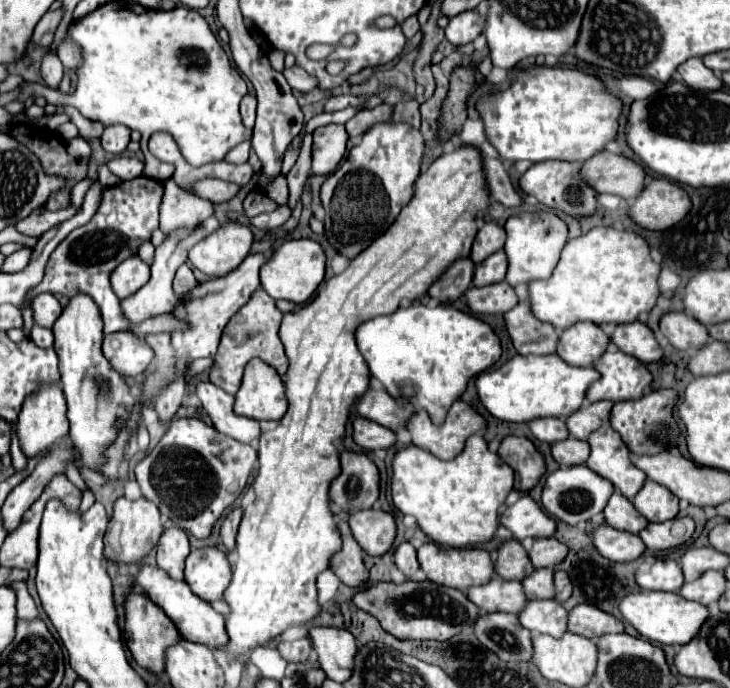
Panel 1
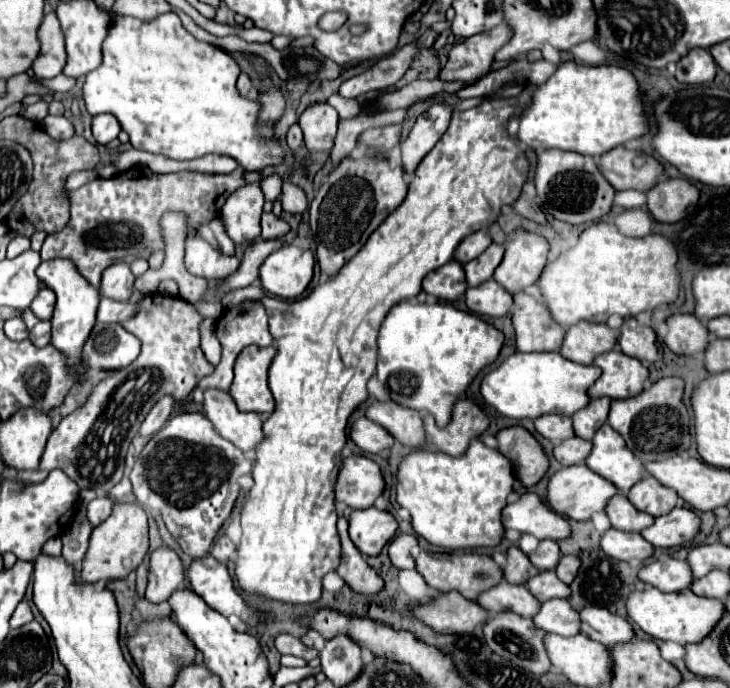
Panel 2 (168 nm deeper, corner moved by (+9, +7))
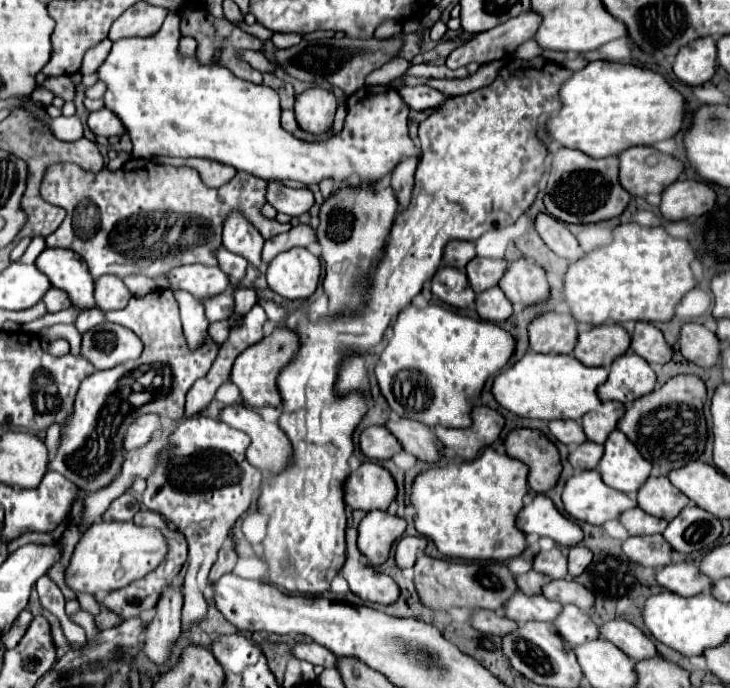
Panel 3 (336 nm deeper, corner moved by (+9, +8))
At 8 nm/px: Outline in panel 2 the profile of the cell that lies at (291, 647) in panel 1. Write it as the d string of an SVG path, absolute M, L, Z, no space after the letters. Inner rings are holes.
M280 634L280 636L276 638L276 642L274 642L274 644L276 644L276 650L278 650L280 654L300 656L300 658L304 658L306 662L318 656L318 650L308 648L306 644L302 644L302 640L300 640L300 638L294 638L294 636L290 636L290 634Z

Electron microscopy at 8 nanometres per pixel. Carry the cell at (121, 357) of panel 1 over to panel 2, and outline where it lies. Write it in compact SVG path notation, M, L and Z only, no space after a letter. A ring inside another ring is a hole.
M96 324L84 344L84 358L96 370L122 370L140 354L140 340L120 324Z

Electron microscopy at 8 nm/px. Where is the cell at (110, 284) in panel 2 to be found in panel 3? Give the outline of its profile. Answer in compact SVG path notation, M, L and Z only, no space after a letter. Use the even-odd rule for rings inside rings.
M104 275L96 281L94 299L96 299L96 307L104 311L112 311L112 309L122 309L124 305L128 305L128 301L132 299L132 293L124 287L122 277Z

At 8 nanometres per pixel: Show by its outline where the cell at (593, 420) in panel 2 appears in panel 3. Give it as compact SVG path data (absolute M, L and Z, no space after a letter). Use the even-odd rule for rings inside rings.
M606 401L606 403L602 403L600 409L586 413L582 417L582 429L586 433L586 439L594 441L594 443L604 443L608 433L612 429L616 429L616 423L624 415L624 411L626 411L626 407L622 403Z

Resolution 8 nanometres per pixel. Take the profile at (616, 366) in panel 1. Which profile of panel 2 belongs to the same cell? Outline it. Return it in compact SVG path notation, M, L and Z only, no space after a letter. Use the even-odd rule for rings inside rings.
M610 350L606 354L600 354L594 364L602 368L602 376L588 390L590 398L608 396L612 400L624 400L644 390L644 382L648 380L648 368L640 360Z

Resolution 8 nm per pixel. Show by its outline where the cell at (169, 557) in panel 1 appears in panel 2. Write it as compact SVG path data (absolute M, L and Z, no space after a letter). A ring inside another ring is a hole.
M160 548L150 556L146 596L152 604L166 602L176 590L184 586L184 566L174 550Z

